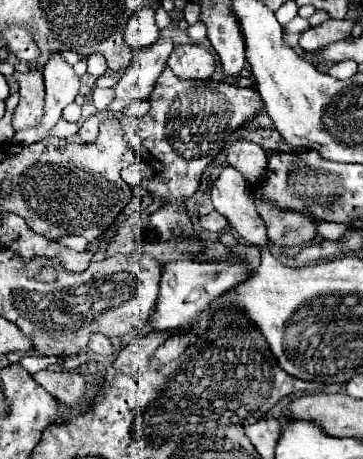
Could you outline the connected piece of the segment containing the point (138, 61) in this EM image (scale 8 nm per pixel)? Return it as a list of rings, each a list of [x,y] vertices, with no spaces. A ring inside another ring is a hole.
[[[158,39],[152,47],[144,47],[134,53],[130,65],[126,67],[126,73],[120,77],[114,89],[116,97],[110,103],[110,109],[114,113],[122,111],[124,107],[136,101],[144,101],[146,95],[152,93],[156,79],[166,67],[166,59],[170,57],[172,49],[174,49],[172,39]]]

